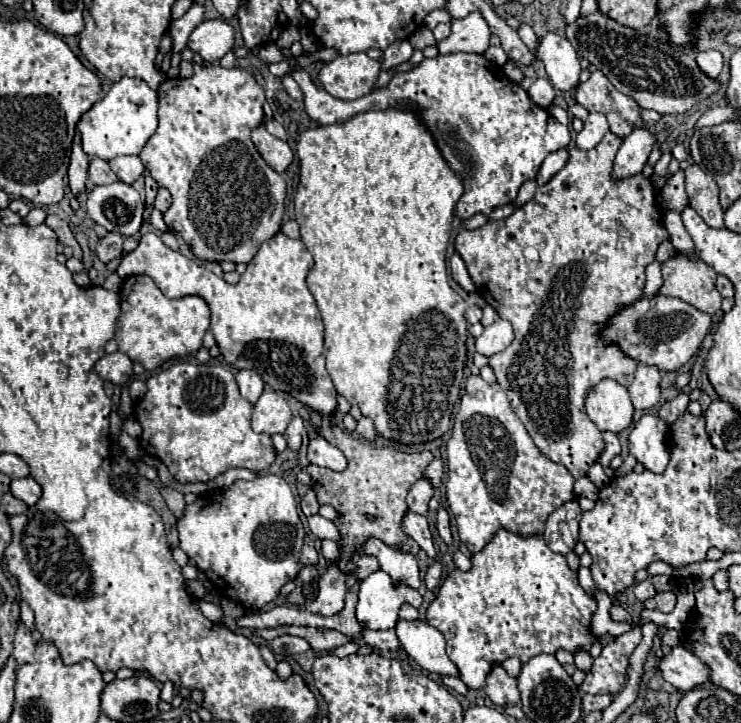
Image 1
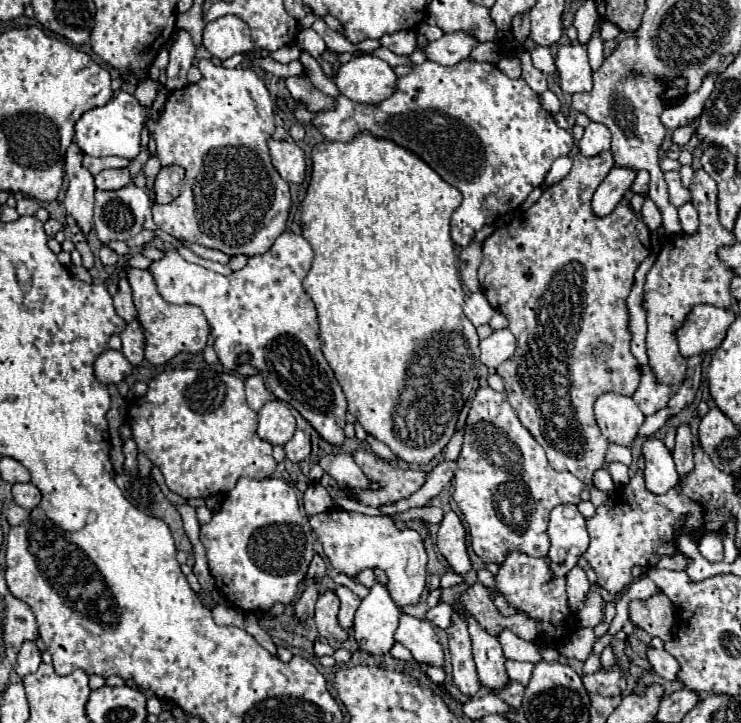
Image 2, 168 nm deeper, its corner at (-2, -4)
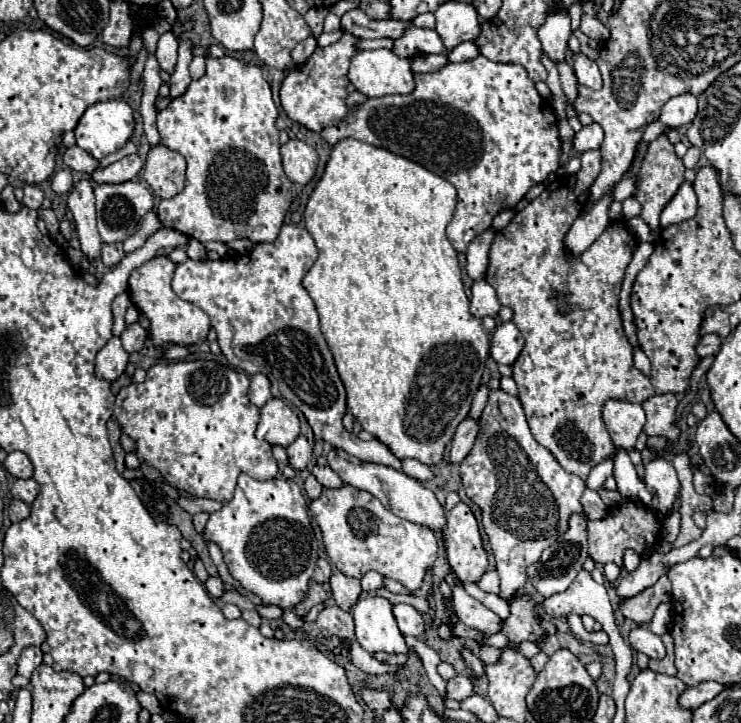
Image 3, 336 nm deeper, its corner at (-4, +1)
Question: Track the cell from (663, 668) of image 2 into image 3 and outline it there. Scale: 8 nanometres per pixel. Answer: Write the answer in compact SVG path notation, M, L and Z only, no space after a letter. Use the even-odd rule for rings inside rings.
M638 626L636 630L630 632L630 644L636 652L646 654L648 658L658 658L662 660L666 656L666 648L662 640L648 630L648 626Z

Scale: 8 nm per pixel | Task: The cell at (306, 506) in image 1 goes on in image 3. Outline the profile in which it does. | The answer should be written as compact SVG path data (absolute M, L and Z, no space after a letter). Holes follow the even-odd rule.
M310 474L310 476L306 478L306 482L304 482L304 490L306 490L306 496L308 496L310 500L314 500L314 498L318 498L318 496L322 494L322 484Z

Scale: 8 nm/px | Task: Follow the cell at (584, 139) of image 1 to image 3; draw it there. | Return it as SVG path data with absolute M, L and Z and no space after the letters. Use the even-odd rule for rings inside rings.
M594 122L584 126L576 136L574 136L574 150L576 152L586 152L586 150L598 150L604 140L604 130Z

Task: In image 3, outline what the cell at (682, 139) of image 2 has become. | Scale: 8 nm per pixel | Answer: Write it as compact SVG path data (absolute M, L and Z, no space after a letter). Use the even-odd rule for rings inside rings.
M652 122L652 124L644 130L642 140L644 140L644 142L654 142L654 138L658 138L658 136L662 136L662 134L668 134L668 132L670 132L670 128L662 126L662 122Z

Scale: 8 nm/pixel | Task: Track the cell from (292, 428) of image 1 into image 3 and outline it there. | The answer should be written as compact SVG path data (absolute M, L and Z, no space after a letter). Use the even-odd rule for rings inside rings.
M298 436L288 448L288 458L290 458L290 466L294 470L304 470L312 458L312 444L306 440L306 436Z

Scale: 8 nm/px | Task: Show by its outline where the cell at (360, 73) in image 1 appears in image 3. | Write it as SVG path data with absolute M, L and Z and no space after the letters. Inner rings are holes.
M364 50L350 60L348 80L364 96L410 94L414 78L410 60L396 56L392 50Z

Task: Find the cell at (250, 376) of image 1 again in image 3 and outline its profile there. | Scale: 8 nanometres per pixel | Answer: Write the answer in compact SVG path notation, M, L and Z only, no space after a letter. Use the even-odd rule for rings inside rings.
M254 374L250 378L250 390L248 390L250 402L258 408L262 408L270 398L270 380L264 374Z

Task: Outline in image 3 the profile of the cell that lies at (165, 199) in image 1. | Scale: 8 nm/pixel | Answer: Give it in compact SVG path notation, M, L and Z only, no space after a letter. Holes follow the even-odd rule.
M156 146L146 158L144 180L158 198L172 198L184 188L186 160L166 146Z

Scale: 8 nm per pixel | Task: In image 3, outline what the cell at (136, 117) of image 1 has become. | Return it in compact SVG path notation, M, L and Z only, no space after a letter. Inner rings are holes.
M122 98L88 106L74 128L76 144L94 158L104 158L120 150L132 138L132 132L132 108Z

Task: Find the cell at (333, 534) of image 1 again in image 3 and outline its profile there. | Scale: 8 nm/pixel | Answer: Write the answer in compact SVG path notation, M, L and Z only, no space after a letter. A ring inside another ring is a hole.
M344 486L338 490L324 488L318 500L312 500L310 514L316 518L326 554L330 562L352 578L362 578L368 570L376 570L406 586L408 592L416 592L422 586L426 570L434 564L438 542L428 526L414 524L398 518L378 502L372 494Z

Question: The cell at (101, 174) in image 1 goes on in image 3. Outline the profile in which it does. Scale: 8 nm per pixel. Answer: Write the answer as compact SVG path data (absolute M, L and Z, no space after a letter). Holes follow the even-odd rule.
M132 154L132 156L126 156L126 158L102 168L102 170L96 170L92 174L92 180L96 184L122 184L122 182L136 178L140 168L142 168L140 156Z

